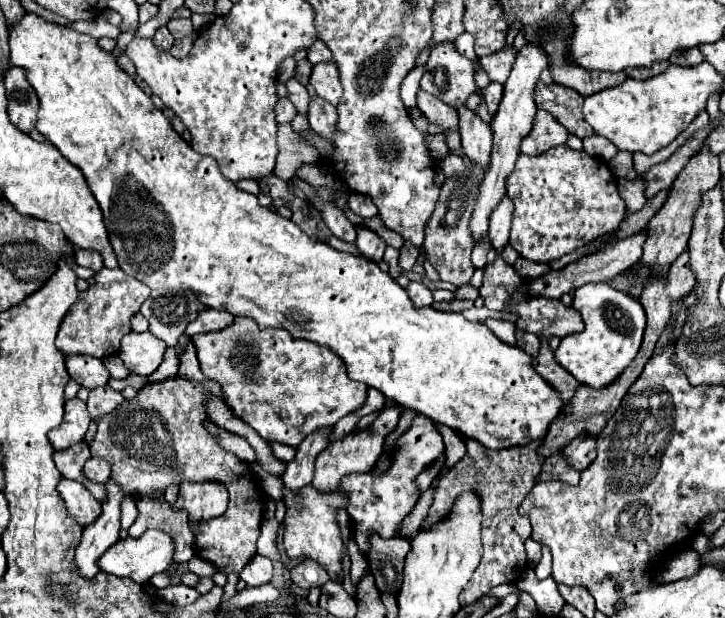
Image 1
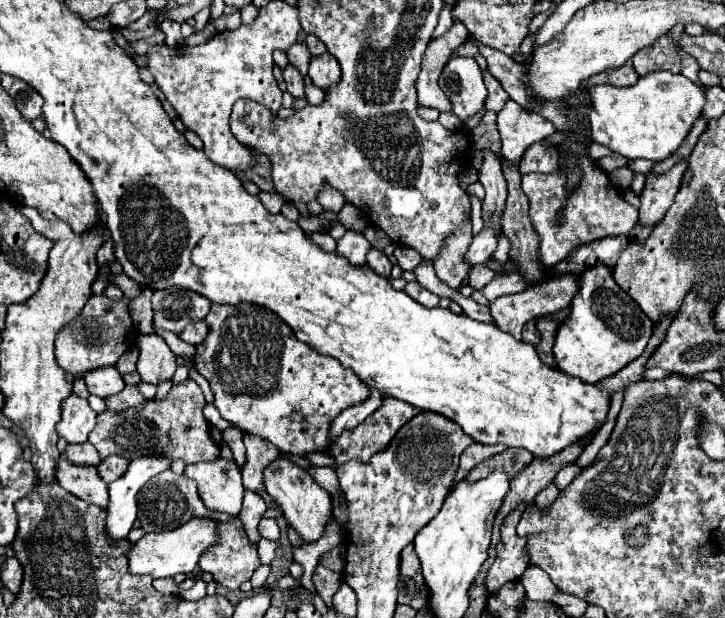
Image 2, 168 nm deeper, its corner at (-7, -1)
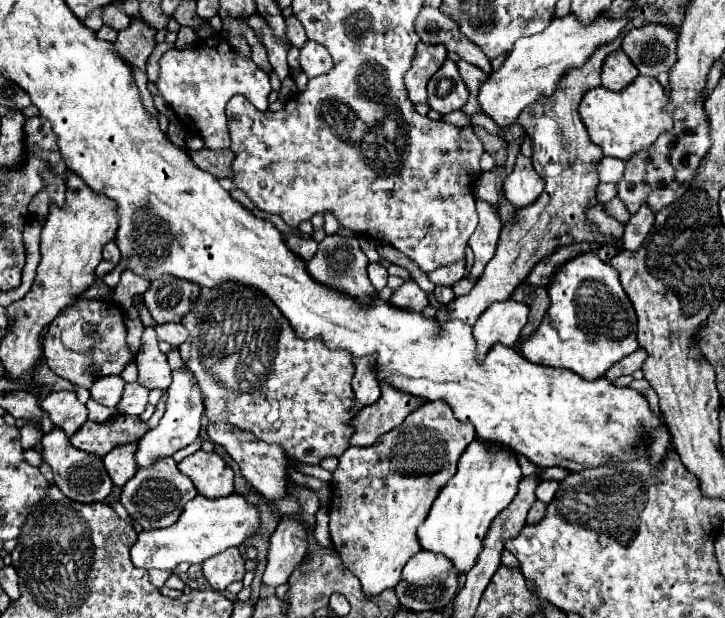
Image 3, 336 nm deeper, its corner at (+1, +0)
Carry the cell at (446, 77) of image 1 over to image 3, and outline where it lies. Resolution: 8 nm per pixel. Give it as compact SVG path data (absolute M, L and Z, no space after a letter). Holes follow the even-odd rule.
M446 60L442 68L428 82L428 104L440 114L460 110L468 100L468 88L464 86L456 62Z

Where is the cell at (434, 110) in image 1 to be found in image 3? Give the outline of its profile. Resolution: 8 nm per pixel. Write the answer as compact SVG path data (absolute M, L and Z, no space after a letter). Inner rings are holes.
M418 42L416 54L414 54L414 60L412 60L412 68L404 76L408 98L414 104L426 104L426 100L428 100L426 84L428 84L430 76L436 70L440 70L440 66L446 60L446 56L448 56L448 52L446 52L444 46Z

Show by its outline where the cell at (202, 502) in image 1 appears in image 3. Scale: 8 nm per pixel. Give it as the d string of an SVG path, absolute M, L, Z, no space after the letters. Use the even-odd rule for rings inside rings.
M198 450L196 454L184 458L178 468L182 474L190 476L198 494L206 498L224 498L234 492L234 472L232 468L216 454Z

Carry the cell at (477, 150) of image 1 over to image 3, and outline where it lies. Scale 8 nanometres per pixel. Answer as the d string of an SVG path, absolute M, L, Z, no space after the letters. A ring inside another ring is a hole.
M476 198L476 210L478 210L480 222L478 222L478 228L474 230L474 234L470 236L470 242L468 242L472 252L474 252L474 266L468 274L468 278L472 278L472 280L480 278L484 266L494 256L498 240L500 240L500 230L502 230L502 222L496 214L496 208L490 202Z

